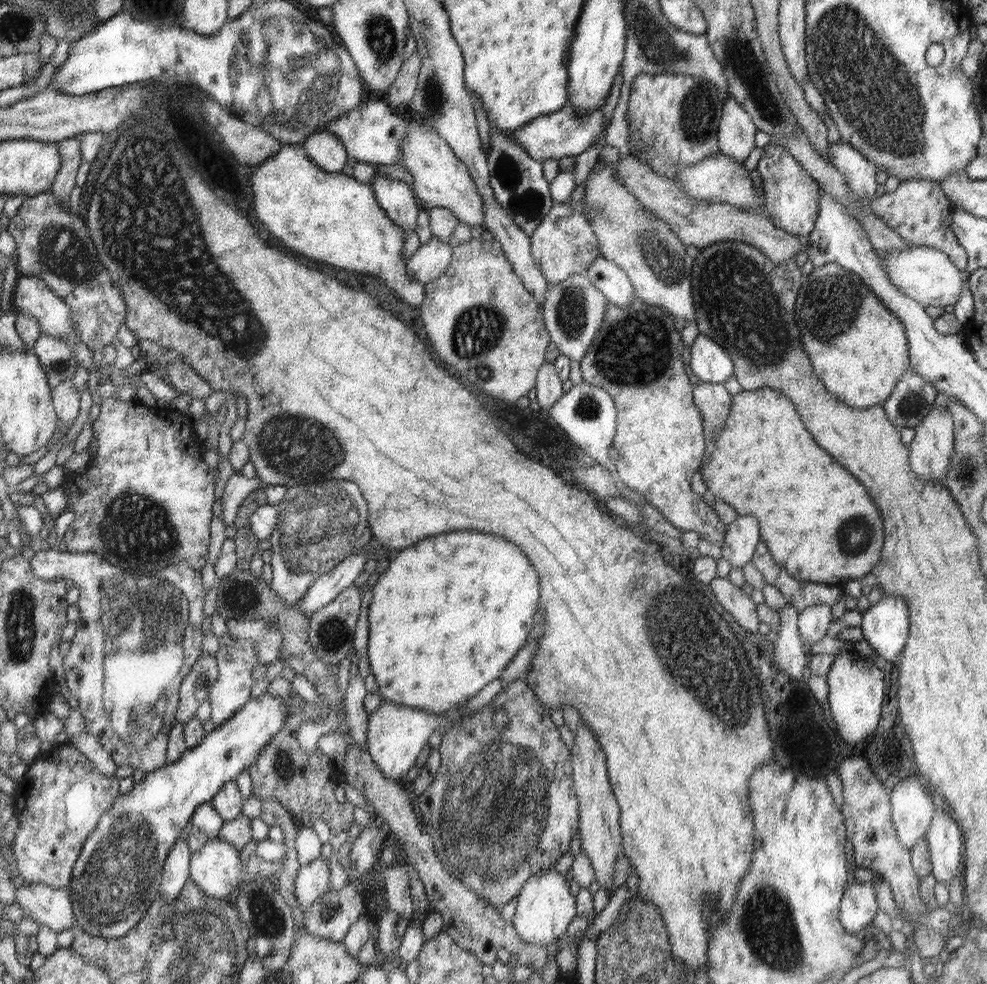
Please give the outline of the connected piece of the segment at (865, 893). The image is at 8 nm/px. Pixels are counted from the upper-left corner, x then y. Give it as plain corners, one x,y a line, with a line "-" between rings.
854,882
841,902
841,922
851,935
866,929
874,920
879,906
873,884

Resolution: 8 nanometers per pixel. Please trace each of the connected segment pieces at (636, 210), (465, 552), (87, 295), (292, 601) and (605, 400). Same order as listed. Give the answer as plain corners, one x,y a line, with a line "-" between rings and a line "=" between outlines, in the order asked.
609,162
604,163
599,170
592,170
586,178
586,192
582,198
586,207
592,207
589,222
600,242
601,256
616,263
616,266
620,266
628,274
638,298
652,306
662,307
662,310
672,314
675,319
682,318
687,323
695,321
693,283
690,282
694,258
686,253
687,246
674,231
669,229
669,225
646,210
634,194
630,194
628,188
614,176
614,167
616,167
616,162
=
450,532
450,534
438,534
438,538
426,538
426,542
418,542
418,546
410,546
410,548
402,550
392,560
390,568
380,574
378,583
373,586
371,602
368,606
367,660
379,686
377,691
383,697
383,701
426,709
434,714
448,712
448,710
468,702
469,698
476,696
488,682
498,679
498,676
504,672
504,668
508,666
508,662
526,644
528,634
536,622
538,598
541,598
541,579
538,578
536,567
520,547
506,542
500,536
482,534
482,532
=
50,192
28,196
16,218
7,228
18,241
17,272
19,275
44,279
54,293
61,295
70,307
72,321
81,343
92,352
99,345
110,346
124,316
129,314
125,299
110,272
102,266
97,248
92,244
93,236
88,226
67,207
58,206
=
323,480
316,483
300,484
288,488
283,500
277,505
278,522
270,535
273,578
270,586
278,598
295,607
302,600
318,577
341,564
358,550
358,542
366,538
366,526
370,526
368,500
362,498
360,487
350,480
=
579,383
572,386
570,391
564,393
549,409
549,416
564,430
569,440
582,447
588,455
592,455
603,468
612,470
614,464
608,458
608,448
617,432
617,406
608,391
592,383

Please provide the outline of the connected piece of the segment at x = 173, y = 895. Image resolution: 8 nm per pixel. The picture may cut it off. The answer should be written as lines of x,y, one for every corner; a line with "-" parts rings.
180,839
175,843
169,857
166,858
163,880
160,885
160,898
166,903
172,903
185,889
186,882
192,878
189,870
193,852
189,844

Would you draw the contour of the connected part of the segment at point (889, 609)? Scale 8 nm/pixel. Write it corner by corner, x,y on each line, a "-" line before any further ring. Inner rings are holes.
888,595
864,612
860,624
864,639
876,653
896,663
909,640
910,619
906,599
900,595

